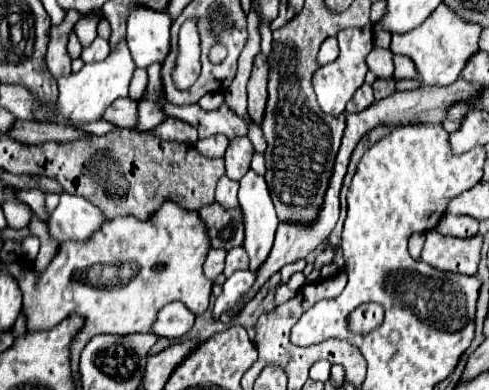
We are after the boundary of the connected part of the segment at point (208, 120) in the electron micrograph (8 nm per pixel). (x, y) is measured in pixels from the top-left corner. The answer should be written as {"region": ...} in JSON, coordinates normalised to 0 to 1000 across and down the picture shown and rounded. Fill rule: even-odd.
{"region":[[[325,244],[321,264],[337,295],[366,300],[391,315],[407,336],[407,356],[431,351],[440,341],[456,341],[468,356],[505,346],[505,315],[489,295],[481,295],[462,264],[438,285],[419,285],[403,264],[399,269],[350,269],[333,244]]]}

